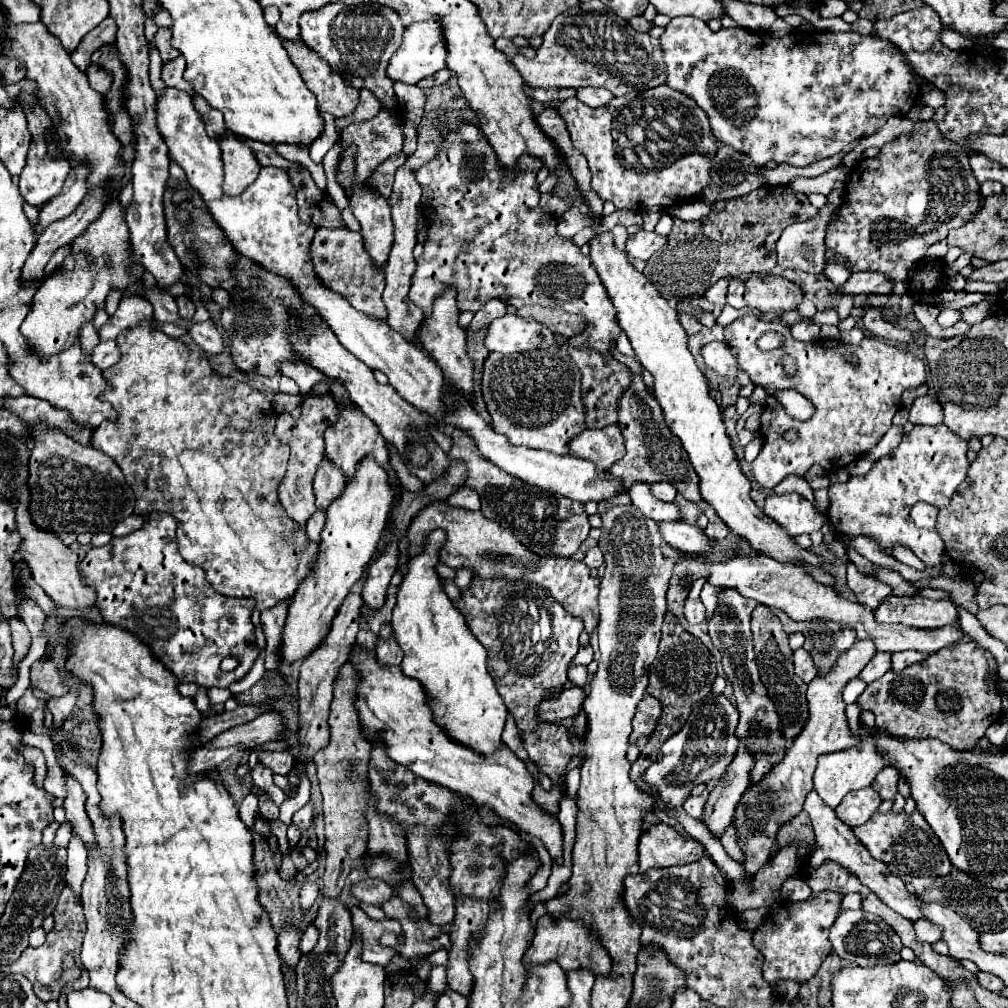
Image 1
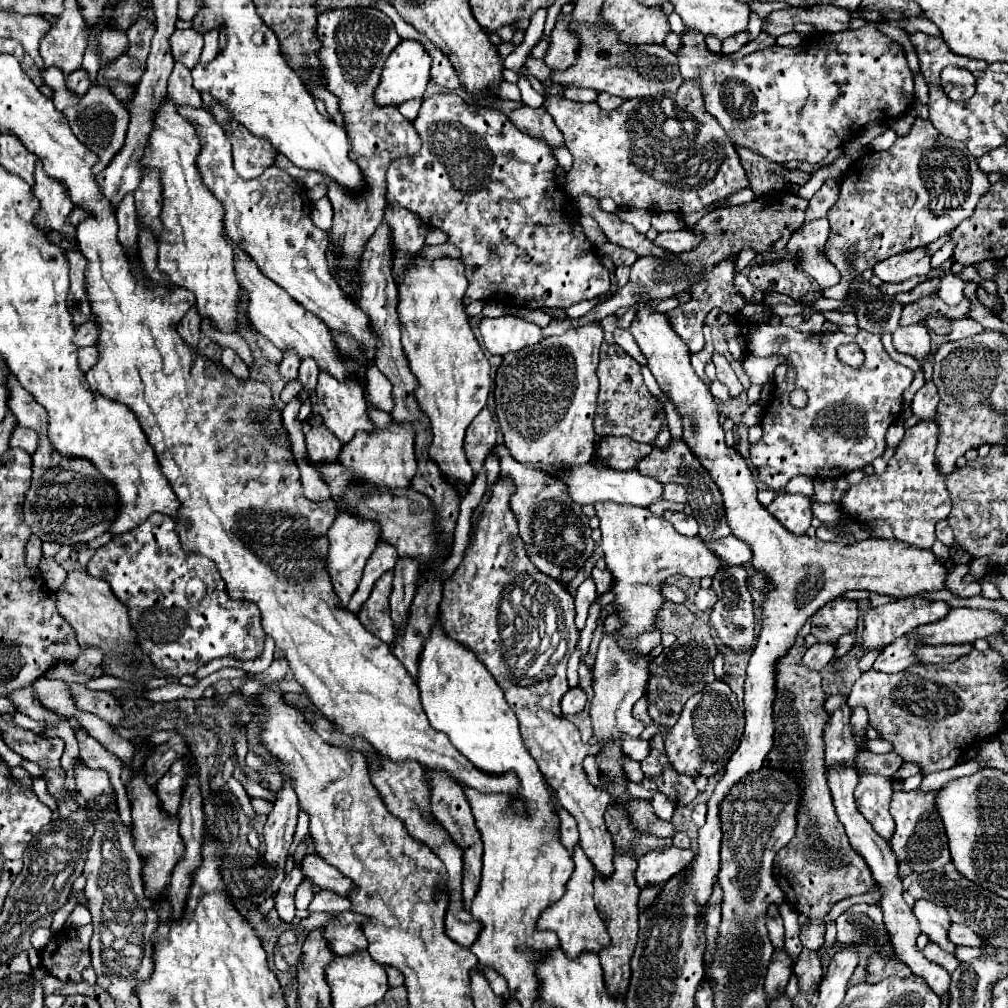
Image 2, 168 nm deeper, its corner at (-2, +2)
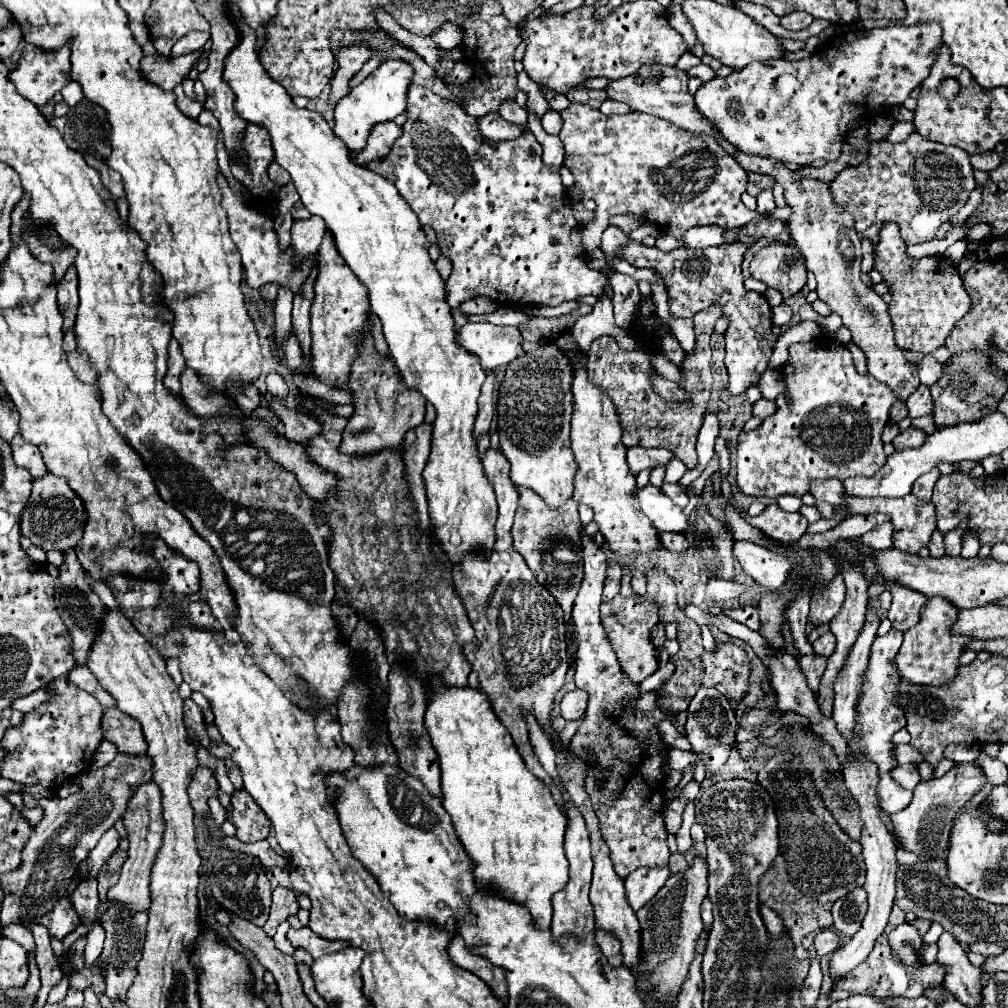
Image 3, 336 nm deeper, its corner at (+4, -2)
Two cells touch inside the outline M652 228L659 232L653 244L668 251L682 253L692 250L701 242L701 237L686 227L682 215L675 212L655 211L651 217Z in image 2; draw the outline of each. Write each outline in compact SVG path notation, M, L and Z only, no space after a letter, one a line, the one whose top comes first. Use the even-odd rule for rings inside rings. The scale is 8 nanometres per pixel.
M655 211L651 217L652 228L657 232L676 231L687 228L682 215L675 212Z
M683 228L682 230L660 232L652 242L668 253L682 253L697 247L701 242L701 237L689 228Z

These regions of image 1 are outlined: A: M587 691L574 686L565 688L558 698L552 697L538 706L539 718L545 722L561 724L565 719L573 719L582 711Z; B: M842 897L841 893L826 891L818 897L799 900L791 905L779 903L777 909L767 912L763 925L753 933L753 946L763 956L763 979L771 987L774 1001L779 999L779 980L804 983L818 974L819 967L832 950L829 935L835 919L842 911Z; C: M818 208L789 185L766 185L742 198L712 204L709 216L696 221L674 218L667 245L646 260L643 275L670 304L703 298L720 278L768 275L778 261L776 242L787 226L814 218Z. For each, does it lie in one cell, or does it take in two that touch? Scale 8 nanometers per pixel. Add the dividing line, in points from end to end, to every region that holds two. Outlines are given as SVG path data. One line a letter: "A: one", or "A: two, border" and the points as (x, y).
A: one
B: one
C: one

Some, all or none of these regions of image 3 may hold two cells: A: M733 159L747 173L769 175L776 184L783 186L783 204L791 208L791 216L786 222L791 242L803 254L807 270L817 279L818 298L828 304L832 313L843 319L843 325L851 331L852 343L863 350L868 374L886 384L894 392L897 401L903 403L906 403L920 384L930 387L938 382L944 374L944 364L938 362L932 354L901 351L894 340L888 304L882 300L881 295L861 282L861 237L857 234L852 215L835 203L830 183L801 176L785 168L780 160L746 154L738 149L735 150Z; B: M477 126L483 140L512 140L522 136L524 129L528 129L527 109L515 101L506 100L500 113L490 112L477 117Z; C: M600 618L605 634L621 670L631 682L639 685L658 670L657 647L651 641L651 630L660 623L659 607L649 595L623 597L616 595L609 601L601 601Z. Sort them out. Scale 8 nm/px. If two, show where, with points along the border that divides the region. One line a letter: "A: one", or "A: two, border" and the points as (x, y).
A: two, border (903, 351), (902, 353), (916, 365), (921, 383)
B: two, border (498, 115), (511, 123), (523, 129)
C: one

